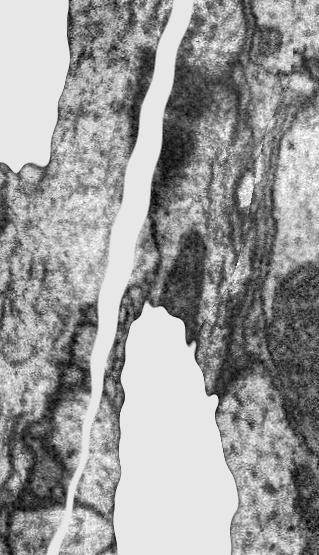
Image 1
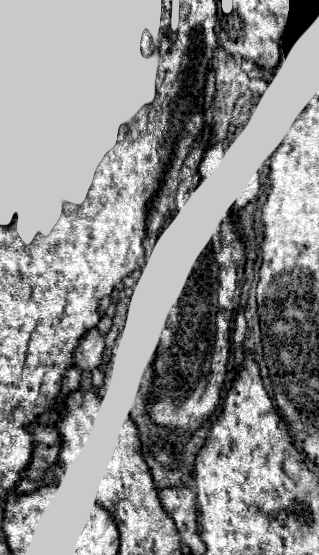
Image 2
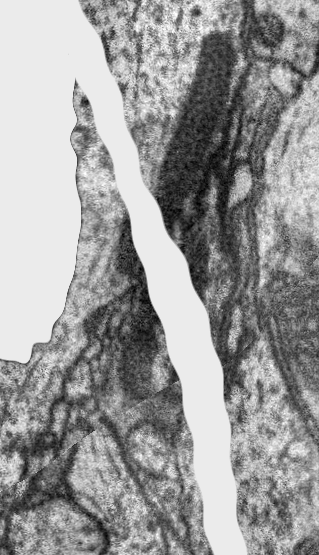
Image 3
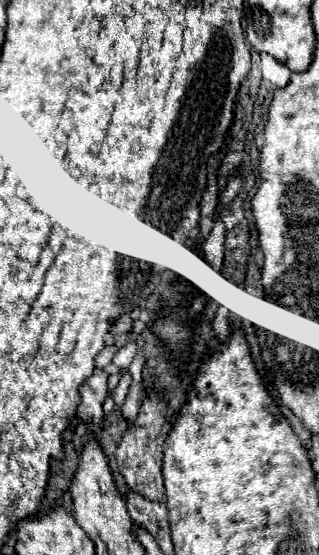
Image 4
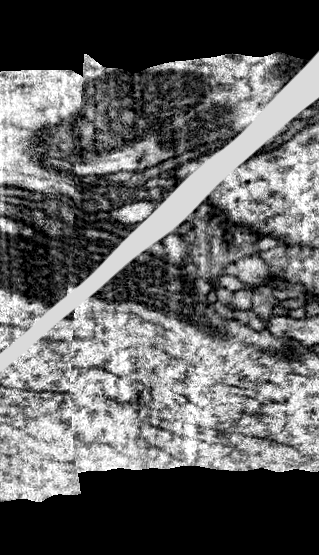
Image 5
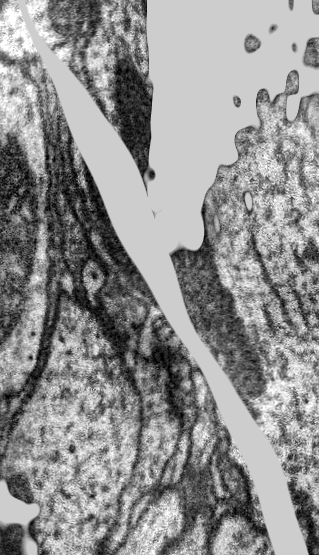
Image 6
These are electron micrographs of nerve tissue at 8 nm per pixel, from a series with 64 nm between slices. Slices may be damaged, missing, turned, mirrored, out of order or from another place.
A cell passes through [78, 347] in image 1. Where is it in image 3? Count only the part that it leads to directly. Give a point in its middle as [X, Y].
[79, 383]

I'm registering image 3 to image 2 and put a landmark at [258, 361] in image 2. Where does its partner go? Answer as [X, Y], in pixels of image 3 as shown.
[271, 350]

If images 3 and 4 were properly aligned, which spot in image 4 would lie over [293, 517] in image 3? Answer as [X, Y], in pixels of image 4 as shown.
[274, 521]

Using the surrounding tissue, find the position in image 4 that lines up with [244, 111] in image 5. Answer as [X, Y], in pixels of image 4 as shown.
[303, 388]

